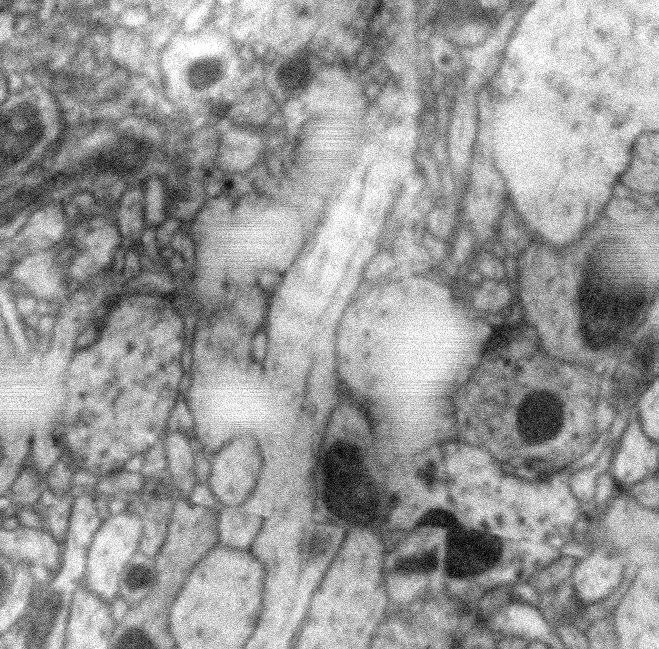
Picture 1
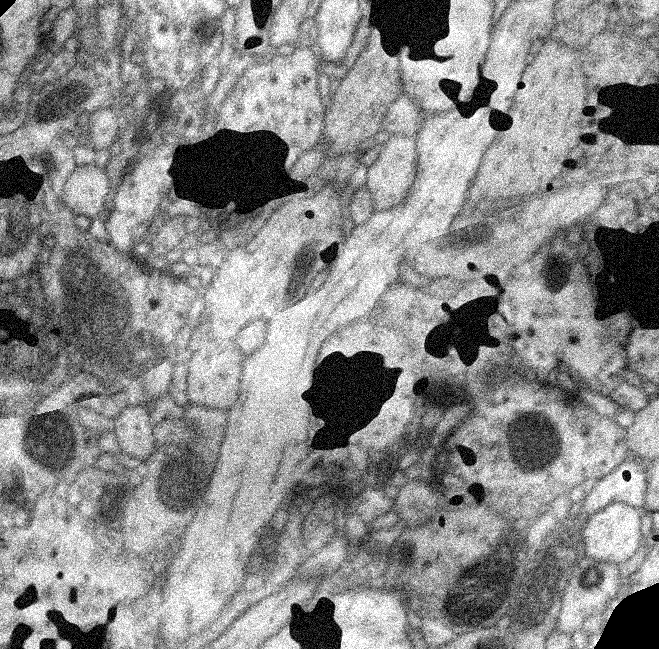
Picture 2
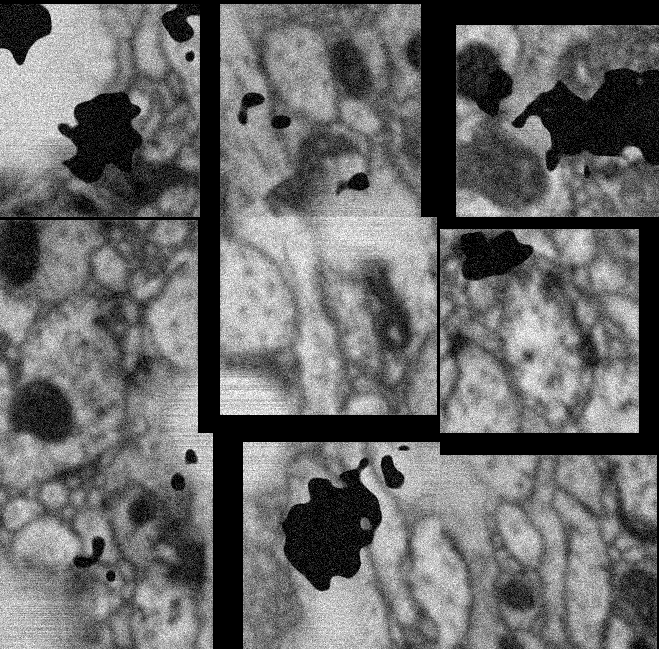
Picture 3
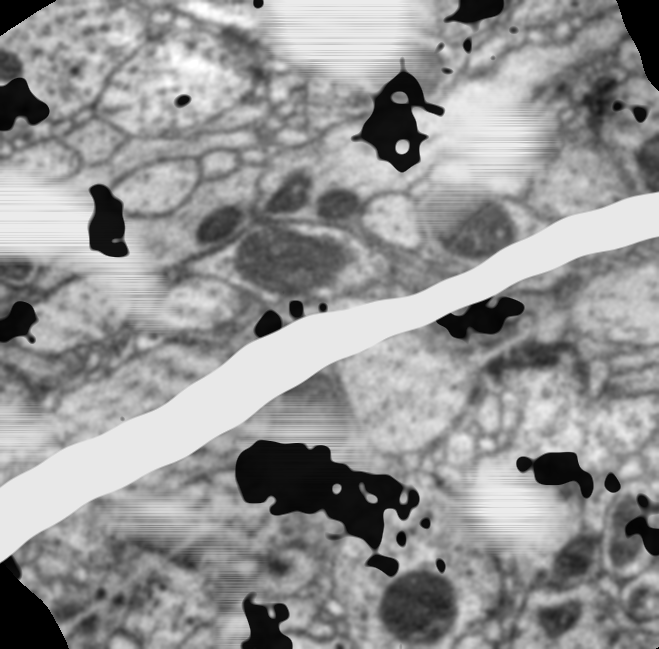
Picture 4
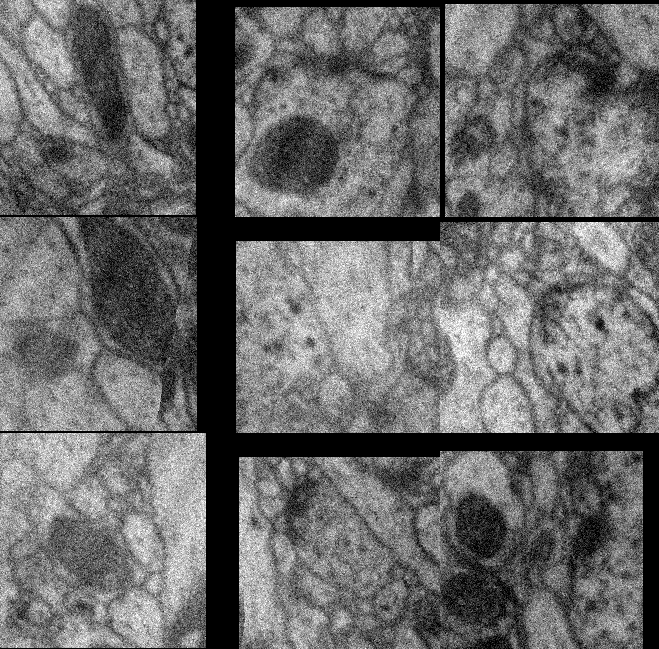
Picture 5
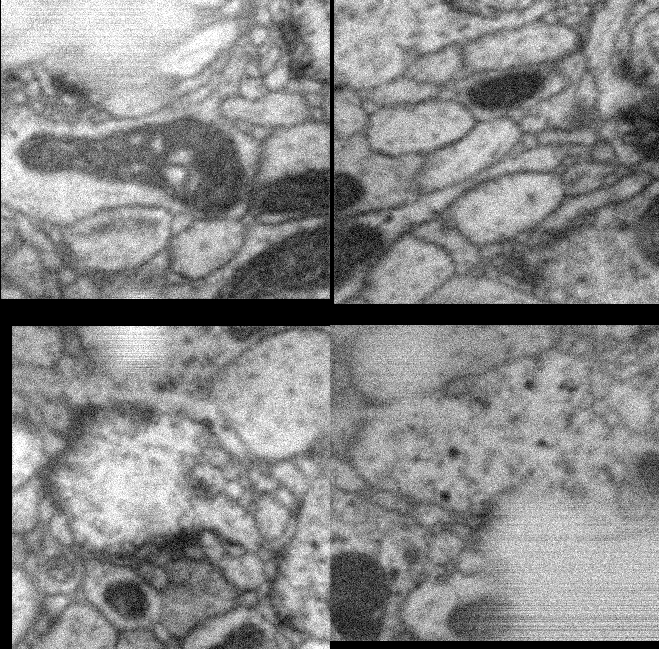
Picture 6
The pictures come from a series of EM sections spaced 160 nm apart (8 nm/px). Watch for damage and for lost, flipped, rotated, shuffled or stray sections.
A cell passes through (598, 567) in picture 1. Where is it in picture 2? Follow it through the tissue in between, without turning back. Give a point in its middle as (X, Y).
(655, 351)

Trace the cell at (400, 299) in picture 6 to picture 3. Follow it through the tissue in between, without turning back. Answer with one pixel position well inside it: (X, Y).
(393, 448)

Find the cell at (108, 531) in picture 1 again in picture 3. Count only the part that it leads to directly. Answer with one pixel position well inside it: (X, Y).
(522, 541)

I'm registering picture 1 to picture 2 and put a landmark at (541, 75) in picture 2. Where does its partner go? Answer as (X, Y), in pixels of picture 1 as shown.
(308, 632)

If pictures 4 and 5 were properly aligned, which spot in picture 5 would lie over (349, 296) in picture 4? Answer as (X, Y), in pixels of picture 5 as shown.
(77, 274)

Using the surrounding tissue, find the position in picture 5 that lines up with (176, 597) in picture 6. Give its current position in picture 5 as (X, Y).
(485, 177)

